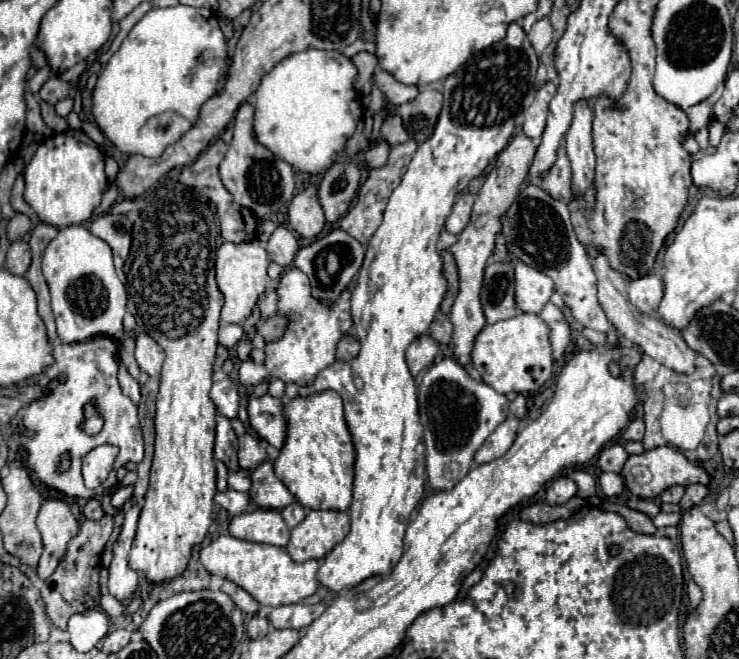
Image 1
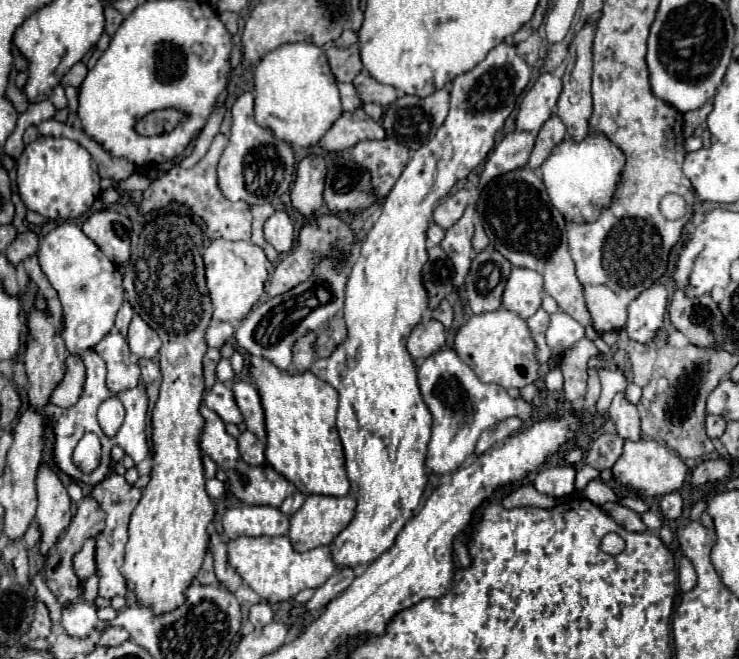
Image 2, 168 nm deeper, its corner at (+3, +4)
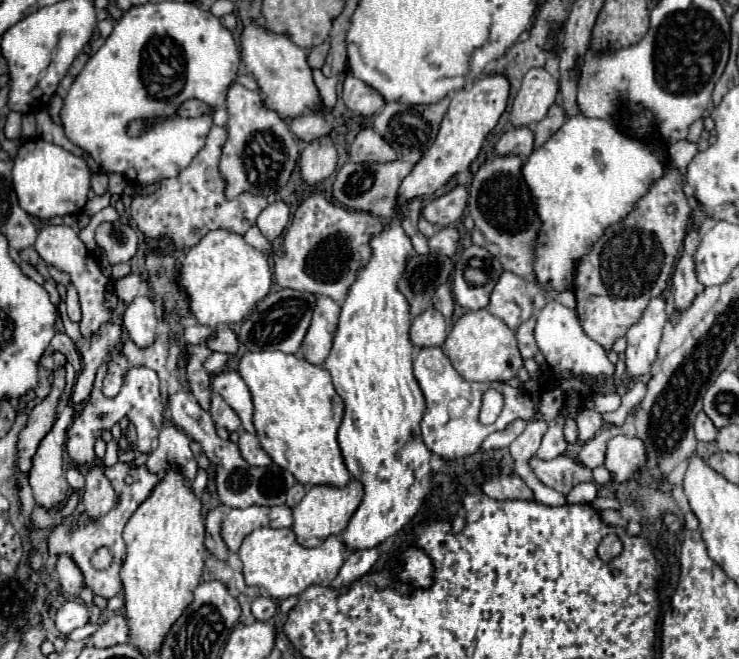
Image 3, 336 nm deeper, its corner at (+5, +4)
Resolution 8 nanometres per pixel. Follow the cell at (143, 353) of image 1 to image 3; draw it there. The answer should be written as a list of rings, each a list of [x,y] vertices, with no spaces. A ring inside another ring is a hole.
[[[136,297],[124,311],[124,329],[138,347],[150,347],[154,343],[156,323],[154,303],[148,297]]]

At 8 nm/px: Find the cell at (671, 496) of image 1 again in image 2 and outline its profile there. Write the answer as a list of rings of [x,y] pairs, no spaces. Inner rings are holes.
[[[668,493],[660,497],[660,509],[666,519],[678,519],[682,515],[682,497],[678,493]]]

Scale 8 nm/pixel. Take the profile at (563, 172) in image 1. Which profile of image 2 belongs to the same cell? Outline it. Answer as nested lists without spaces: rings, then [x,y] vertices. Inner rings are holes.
[[[552,115],[538,131],[538,137],[536,137],[536,145],[534,145],[534,151],[532,151],[532,157],[528,161],[528,167],[532,169],[538,169],[544,159],[552,153],[552,149],[564,139],[566,135],[566,127],[564,123],[560,121],[558,115]]]

